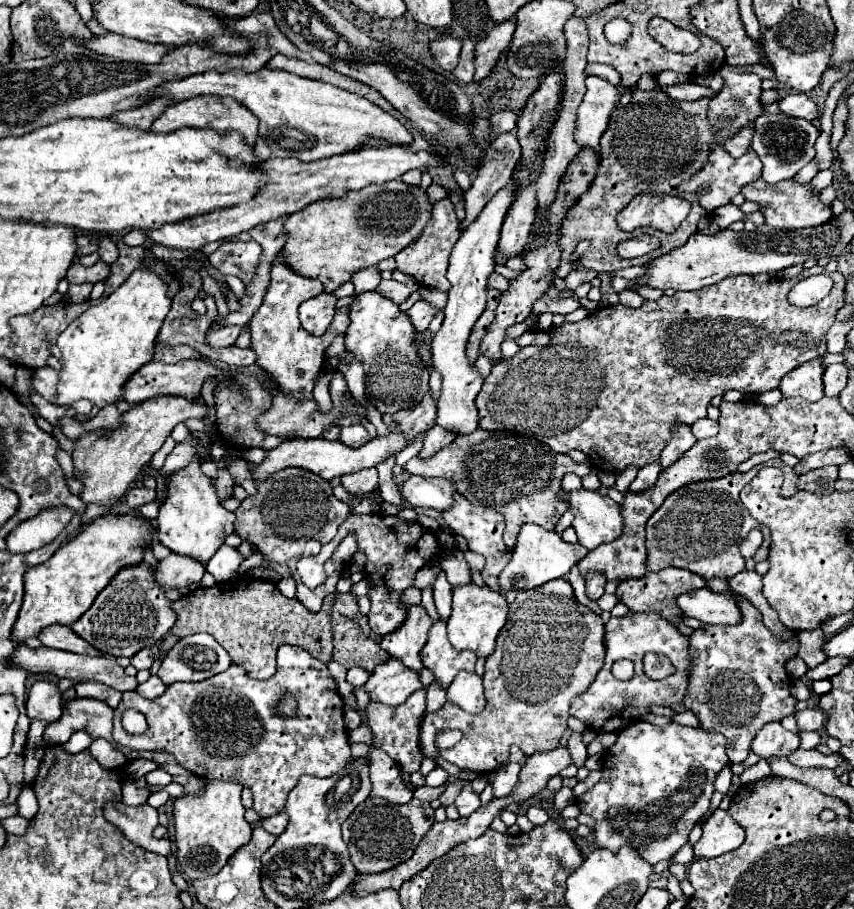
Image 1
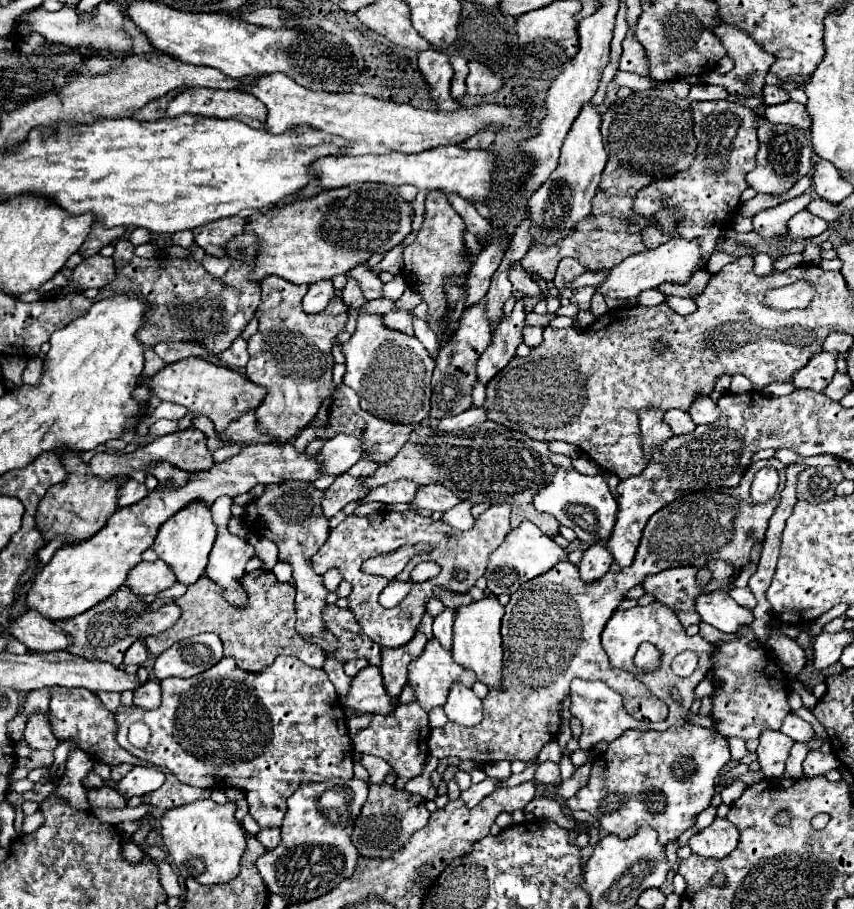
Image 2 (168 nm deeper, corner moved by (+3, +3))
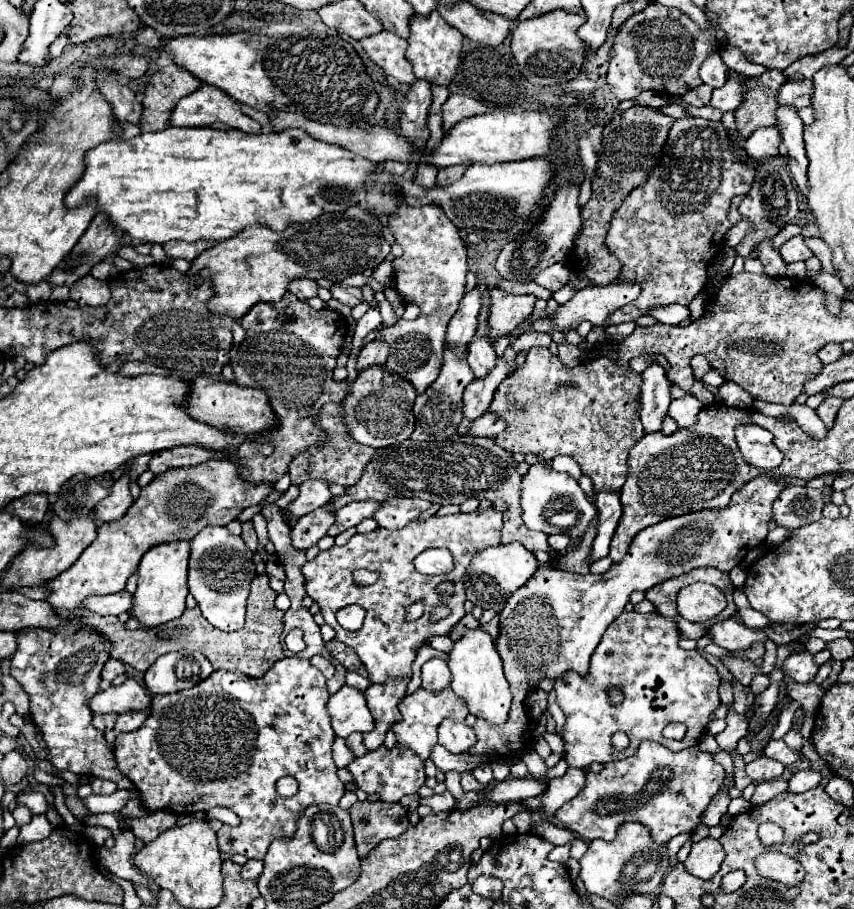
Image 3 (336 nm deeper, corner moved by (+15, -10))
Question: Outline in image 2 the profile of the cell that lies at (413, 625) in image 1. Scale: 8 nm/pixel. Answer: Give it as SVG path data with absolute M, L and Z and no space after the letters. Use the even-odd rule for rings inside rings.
M416 633L416 637L400 647L400 649L382 649L382 663L380 673L384 679L384 687L392 701L396 701L408 683L408 665L410 661L418 659L426 647L426 637L422 633Z

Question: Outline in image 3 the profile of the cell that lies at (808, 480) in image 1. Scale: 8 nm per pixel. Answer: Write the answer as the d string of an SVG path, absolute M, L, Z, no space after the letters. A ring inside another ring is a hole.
M788 486L774 502L774 520L784 528L800 528L822 518L824 492L808 486Z

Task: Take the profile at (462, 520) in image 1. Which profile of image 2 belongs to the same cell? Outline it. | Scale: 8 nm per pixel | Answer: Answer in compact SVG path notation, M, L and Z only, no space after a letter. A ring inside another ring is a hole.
M426 485L416 491L416 497L410 501L412 509L430 509L430 511L448 511L458 503L458 497L444 489L442 485Z

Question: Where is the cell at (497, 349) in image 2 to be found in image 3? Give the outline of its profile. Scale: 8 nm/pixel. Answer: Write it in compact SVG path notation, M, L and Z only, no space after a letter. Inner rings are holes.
M498 358L496 366L490 370L490 374L486 374L484 378L472 380L466 386L462 404L464 404L464 416L468 420L474 420L488 410L494 390L506 376L508 376L508 362L506 362L506 358Z

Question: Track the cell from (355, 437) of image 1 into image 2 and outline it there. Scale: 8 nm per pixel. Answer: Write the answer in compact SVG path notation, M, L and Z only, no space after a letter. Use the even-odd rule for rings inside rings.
M344 433L332 437L324 443L320 453L316 455L316 461L320 465L320 473L338 477L340 473L346 473L354 463L362 459L362 449L356 437L348 437Z

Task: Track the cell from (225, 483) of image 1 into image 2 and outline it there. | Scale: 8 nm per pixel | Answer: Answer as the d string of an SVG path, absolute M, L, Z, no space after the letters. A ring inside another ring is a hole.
M220 497L220 499L216 499L214 505L212 505L212 517L214 517L214 525L216 525L218 535L216 535L212 553L210 553L210 561L208 561L208 565L206 565L206 577L208 577L210 581L214 581L218 587L222 587L224 599L226 599L230 605L234 605L234 607L238 607L238 609L244 609L244 607L248 605L248 595L246 595L246 591L244 591L244 587L242 587L242 577L244 577L244 573L246 573L244 567L246 567L246 563L256 555L256 551L254 551L254 547L252 547L248 541L232 535L232 533L228 531L228 521L230 521L230 517L232 517L230 505L232 505L232 499L230 499L230 497Z

